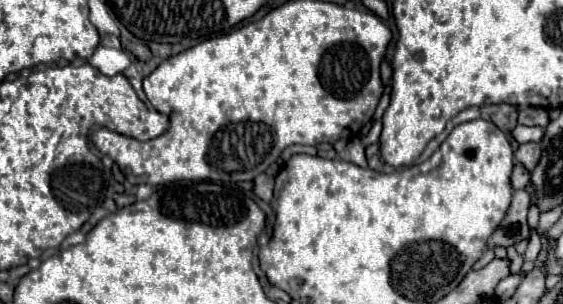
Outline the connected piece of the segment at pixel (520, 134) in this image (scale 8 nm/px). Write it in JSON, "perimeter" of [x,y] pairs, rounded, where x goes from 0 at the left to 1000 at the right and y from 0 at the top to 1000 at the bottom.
{"perimeter":[[[917,414],[917,428],[909,428],[913,461],[920,461],[924,474],[931,467],[959,467],[959,454],[966,447],[966,421],[963,414]]]}

